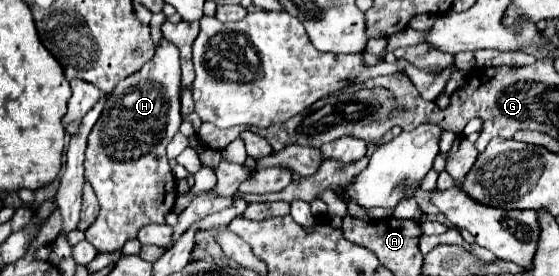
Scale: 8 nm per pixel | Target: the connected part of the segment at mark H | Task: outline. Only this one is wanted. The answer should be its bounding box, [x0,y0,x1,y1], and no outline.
[85,40,183,252]

